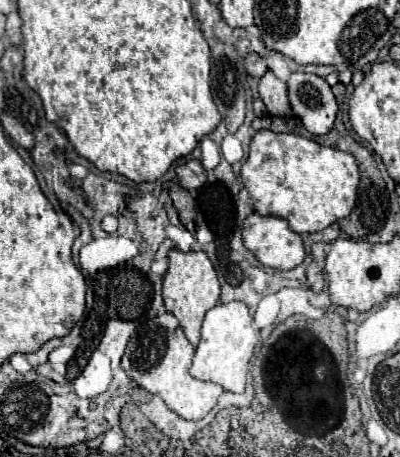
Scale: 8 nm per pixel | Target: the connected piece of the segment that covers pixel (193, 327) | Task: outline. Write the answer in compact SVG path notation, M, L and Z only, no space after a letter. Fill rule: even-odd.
M170 249L168 261L170 261L170 267L168 267L168 271L164 275L164 283L162 283L164 305L170 313L174 313L178 317L186 339L196 347L200 341L200 327L202 327L202 319L204 319L206 311L212 309L220 301L218 275L204 251L184 253L178 249Z

